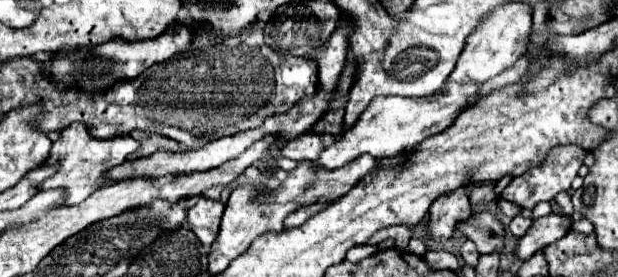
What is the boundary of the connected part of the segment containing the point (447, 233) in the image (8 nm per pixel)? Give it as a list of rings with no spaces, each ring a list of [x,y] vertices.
[[[462,186],[434,200],[428,218],[428,228],[432,232],[434,242],[444,244],[456,230],[456,224],[470,216],[472,216],[472,208],[468,202],[468,186]]]

